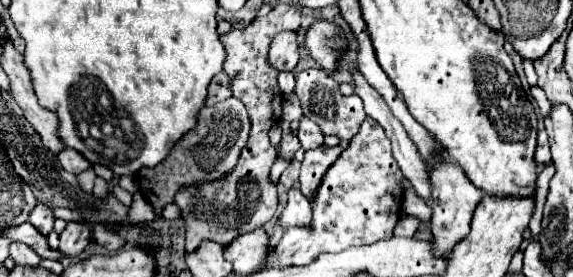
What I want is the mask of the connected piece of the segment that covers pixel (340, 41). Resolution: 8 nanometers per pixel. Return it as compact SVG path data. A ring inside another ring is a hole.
M315 19L305 33L305 49L329 73L337 71L347 47L349 41L343 35L343 29L329 19Z

